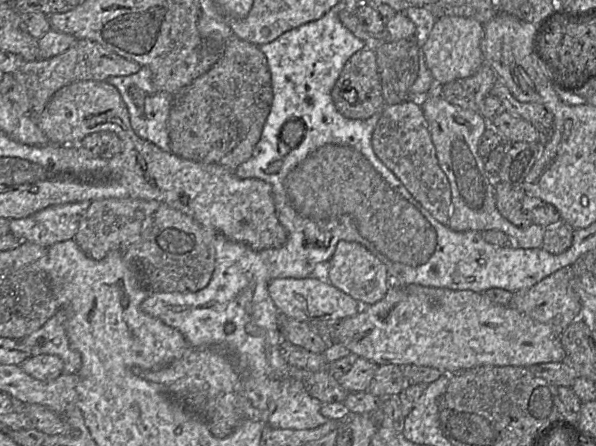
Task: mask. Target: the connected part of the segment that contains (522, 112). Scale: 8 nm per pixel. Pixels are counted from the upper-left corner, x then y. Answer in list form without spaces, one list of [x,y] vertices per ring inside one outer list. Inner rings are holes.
[[[496,80],[490,95],[498,98],[507,112],[531,123],[539,133],[538,143],[545,146],[554,133],[553,115],[541,104],[520,102],[511,94],[508,87],[500,80]]]

